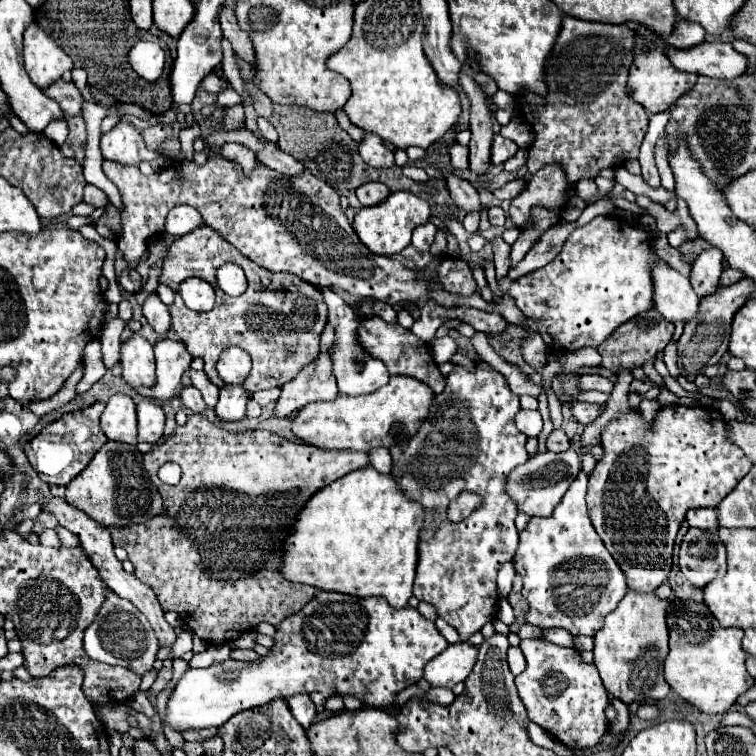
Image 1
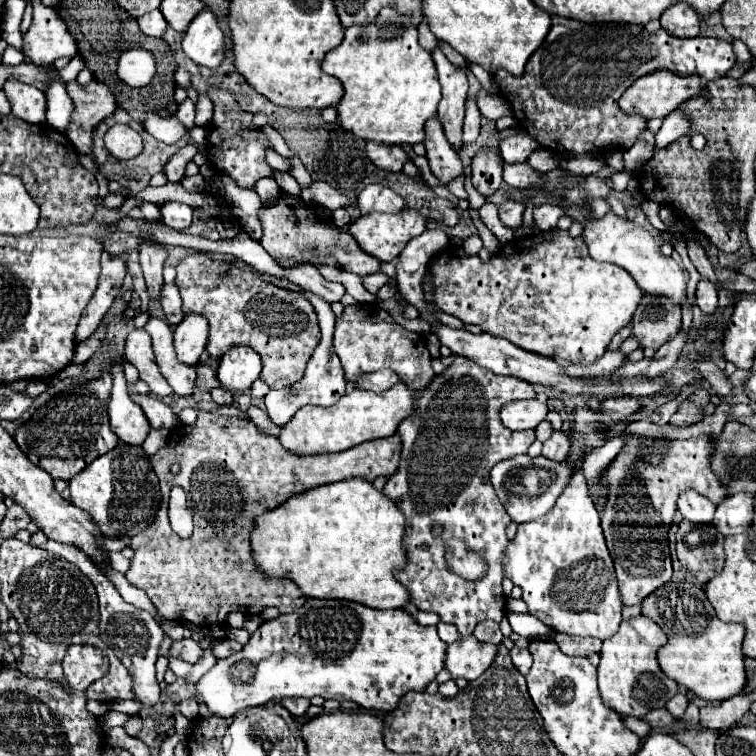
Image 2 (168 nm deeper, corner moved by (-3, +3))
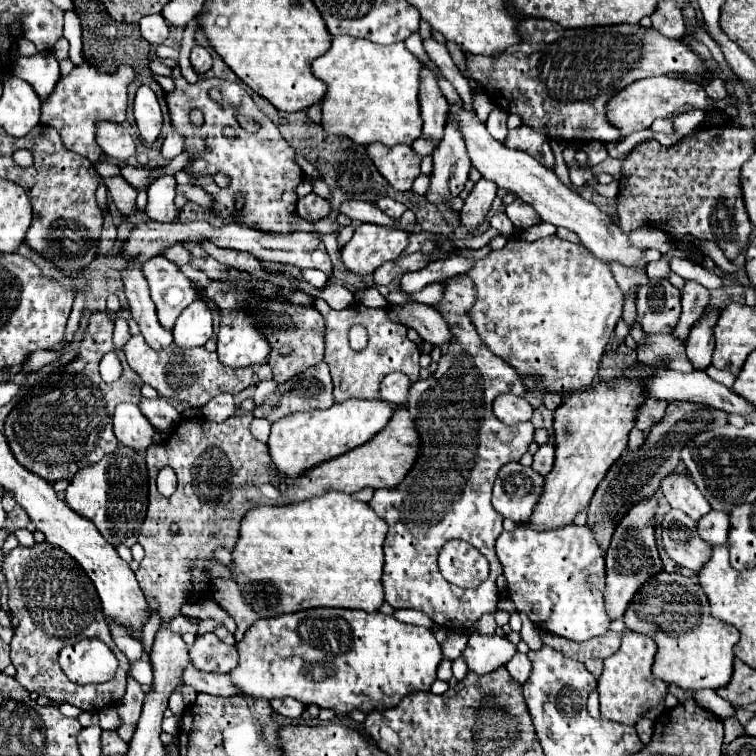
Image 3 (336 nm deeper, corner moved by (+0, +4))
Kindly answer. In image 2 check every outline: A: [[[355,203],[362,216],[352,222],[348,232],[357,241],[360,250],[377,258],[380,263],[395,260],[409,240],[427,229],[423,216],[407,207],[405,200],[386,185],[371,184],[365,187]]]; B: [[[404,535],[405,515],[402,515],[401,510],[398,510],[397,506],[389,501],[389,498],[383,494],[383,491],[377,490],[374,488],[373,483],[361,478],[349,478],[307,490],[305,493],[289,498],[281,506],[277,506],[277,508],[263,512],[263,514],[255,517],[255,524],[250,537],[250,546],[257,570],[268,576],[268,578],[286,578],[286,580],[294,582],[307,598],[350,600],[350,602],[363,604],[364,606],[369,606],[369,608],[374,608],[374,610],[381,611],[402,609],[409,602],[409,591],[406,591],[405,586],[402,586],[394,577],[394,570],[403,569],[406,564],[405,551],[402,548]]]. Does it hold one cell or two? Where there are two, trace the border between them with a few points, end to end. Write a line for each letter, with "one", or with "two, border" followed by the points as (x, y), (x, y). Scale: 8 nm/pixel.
A: two, border (407, 208), (397, 213), (370, 211), (362, 215)
B: one

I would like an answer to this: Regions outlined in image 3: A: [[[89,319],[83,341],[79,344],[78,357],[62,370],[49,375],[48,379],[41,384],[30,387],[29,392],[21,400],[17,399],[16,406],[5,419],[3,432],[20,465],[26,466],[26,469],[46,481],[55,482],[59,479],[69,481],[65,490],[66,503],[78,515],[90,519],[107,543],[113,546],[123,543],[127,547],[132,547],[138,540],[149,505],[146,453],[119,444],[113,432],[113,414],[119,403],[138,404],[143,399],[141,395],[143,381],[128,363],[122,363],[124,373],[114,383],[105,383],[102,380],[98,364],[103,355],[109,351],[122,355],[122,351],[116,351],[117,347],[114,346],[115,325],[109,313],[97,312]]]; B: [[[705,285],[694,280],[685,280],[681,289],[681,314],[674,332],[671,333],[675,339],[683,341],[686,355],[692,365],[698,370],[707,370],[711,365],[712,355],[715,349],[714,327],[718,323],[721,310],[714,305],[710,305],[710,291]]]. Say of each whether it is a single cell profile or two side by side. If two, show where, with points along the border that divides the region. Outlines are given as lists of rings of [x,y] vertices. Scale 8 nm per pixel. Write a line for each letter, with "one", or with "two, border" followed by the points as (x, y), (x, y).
A: two, border (119, 444), (100, 460), (82, 466), (69, 482)
B: two, border (710, 305), (691, 326), (685, 342)

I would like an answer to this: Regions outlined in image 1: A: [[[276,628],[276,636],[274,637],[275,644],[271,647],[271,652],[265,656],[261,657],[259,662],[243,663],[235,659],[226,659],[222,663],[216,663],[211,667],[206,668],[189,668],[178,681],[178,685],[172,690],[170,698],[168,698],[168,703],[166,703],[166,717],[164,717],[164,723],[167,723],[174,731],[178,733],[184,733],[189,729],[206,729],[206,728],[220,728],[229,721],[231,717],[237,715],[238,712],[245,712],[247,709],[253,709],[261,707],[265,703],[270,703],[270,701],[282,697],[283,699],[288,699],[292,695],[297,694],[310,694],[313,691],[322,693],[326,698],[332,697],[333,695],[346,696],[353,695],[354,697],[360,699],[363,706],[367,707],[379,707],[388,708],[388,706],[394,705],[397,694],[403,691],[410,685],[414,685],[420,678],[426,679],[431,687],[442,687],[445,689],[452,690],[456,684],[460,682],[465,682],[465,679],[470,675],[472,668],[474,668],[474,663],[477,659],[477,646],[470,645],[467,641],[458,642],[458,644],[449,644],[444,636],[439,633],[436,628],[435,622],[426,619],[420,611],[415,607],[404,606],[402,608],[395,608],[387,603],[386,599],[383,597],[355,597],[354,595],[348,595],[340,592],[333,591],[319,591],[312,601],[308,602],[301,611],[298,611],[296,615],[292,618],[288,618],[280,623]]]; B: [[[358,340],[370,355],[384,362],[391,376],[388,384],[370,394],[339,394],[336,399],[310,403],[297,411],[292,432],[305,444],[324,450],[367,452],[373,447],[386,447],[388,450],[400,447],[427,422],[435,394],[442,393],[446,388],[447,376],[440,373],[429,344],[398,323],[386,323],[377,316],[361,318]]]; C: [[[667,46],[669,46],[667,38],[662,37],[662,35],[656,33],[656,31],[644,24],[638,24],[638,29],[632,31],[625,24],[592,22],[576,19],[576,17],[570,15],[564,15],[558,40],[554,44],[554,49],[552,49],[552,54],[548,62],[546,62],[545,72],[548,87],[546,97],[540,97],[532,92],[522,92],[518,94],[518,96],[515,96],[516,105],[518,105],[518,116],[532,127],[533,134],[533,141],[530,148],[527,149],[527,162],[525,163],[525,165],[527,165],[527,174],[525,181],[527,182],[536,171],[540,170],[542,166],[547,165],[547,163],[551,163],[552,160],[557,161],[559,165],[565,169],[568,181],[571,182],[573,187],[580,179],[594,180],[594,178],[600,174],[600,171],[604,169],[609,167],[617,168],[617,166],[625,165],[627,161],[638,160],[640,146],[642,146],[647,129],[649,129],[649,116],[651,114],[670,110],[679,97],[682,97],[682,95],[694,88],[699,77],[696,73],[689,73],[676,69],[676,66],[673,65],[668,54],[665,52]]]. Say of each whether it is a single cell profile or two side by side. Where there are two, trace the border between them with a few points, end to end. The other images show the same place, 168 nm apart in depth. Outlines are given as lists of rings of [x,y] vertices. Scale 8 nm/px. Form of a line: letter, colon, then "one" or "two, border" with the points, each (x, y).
A: two, border (449, 644), (423, 667), (423, 676)
B: two, border (391, 376), (393, 374), (413, 376), (427, 384), (435, 393)
C: two, border (633, 31), (632, 62), (628, 69), (626, 93), (641, 104), (650, 114)

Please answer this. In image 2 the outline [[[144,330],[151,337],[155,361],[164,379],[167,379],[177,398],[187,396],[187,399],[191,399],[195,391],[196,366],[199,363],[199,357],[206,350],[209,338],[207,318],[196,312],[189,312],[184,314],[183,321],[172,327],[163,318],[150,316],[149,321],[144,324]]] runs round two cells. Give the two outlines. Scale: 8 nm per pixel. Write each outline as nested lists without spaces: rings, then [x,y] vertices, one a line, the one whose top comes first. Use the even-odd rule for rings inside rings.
[[[196,312],[184,314],[183,321],[173,330],[174,349],[182,364],[196,367],[199,357],[206,350],[209,338],[207,318]]]
[[[150,316],[149,321],[144,324],[144,330],[151,337],[155,361],[164,379],[167,379],[177,398],[187,396],[187,399],[191,399],[195,391],[196,367],[182,364],[177,358],[174,327],[163,318]]]

